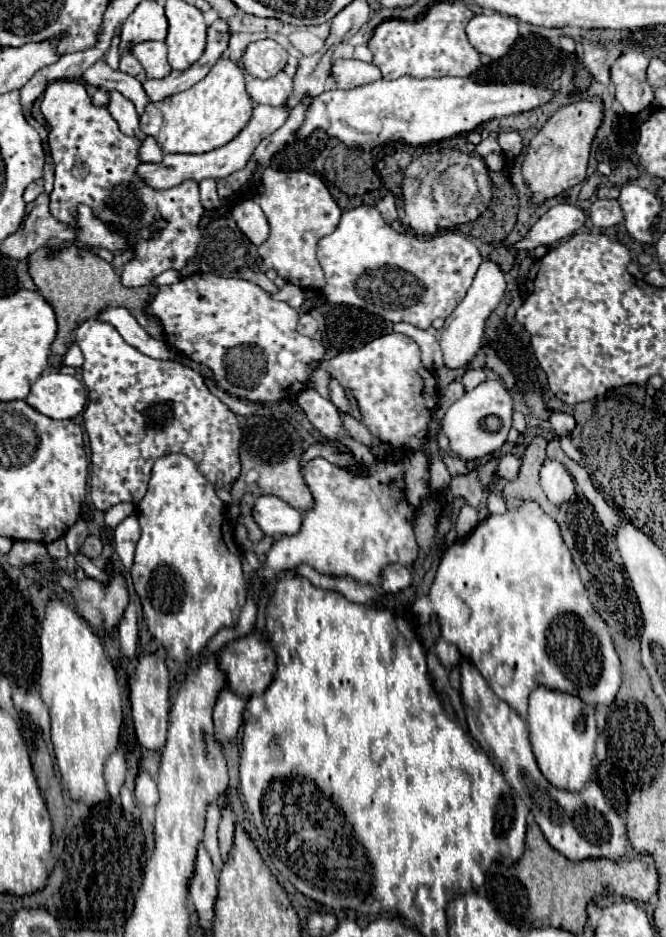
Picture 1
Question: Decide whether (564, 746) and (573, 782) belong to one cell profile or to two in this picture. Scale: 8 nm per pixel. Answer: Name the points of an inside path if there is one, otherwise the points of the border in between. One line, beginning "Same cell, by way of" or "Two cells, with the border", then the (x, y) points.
Same cell, by way of (576, 760)

